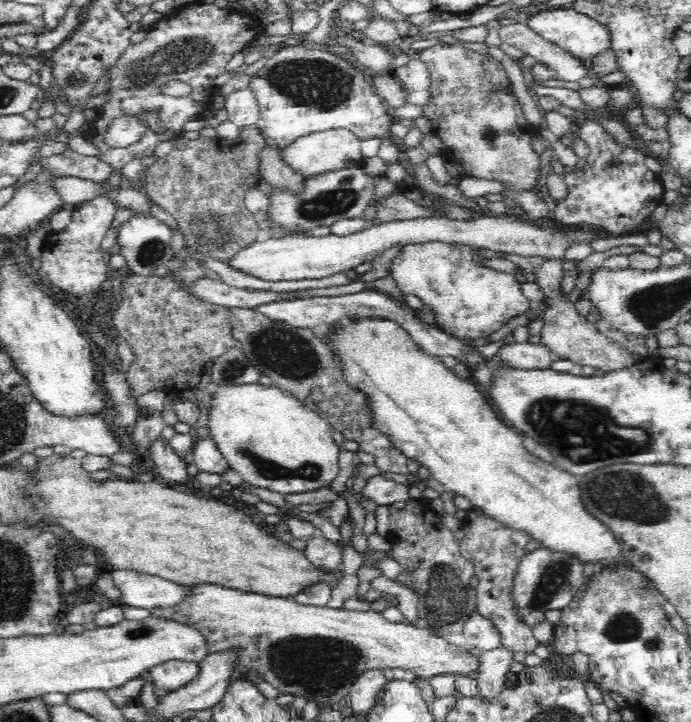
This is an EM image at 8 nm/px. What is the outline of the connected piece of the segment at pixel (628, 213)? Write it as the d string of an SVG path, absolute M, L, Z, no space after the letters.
M591 118L578 124L578 138L589 148L588 156L572 172L564 173L568 196L556 204L554 218L566 227L587 227L604 235L630 235L642 230L652 212L663 202L664 185L660 174L646 165L642 150L614 139L606 127Z

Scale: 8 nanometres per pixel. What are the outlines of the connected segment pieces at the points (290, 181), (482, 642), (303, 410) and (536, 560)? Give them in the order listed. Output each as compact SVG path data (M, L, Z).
M266 144L257 150L257 157L259 176L270 185L303 189L302 173L292 168L278 148Z
M474 612L464 623L461 630L469 648L478 648L480 652L490 652L503 646L500 631L489 618Z
M219 385L214 394L203 394L203 403L207 407L208 418L205 419L206 426L202 432L210 437L218 452L246 483L287 495L330 487L330 483L337 477L341 446L332 437L334 431L316 412L306 408L297 398L276 385Z
M542 547L526 552L516 568L512 589L509 592L517 619L530 628L544 622L544 614L548 610L566 608L585 583L584 567L571 556L550 552Z

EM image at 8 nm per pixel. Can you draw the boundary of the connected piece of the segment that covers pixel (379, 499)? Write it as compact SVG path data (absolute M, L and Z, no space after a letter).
M376 476L368 480L368 484L362 488L360 498L366 502L372 502L376 506L394 505L395 502L407 502L410 500L410 484L398 484L392 479Z

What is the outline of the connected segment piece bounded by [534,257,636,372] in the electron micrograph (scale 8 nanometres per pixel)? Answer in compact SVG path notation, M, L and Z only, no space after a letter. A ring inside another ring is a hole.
M548 257L540 264L538 271L534 272L535 281L547 298L547 307L542 314L541 345L548 348L555 358L570 360L586 370L600 369L608 372L636 364L626 347L614 343L610 337L598 331L594 323L578 312L575 302L570 301L570 295L562 292L564 271L561 259Z

